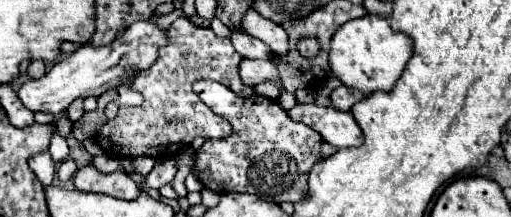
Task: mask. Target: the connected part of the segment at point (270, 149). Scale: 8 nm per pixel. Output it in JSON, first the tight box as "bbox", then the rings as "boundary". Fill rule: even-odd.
{"bbox":[191,81,321,201],"boundary":[[[197,81],[193,91],[215,113],[233,125],[233,133],[225,139],[209,139],[207,147],[193,155],[191,173],[211,191],[223,193],[257,193],[267,201],[301,201],[307,191],[307,175],[321,161],[321,135],[303,123],[291,121],[277,101],[261,95],[239,97],[217,81]]]}

